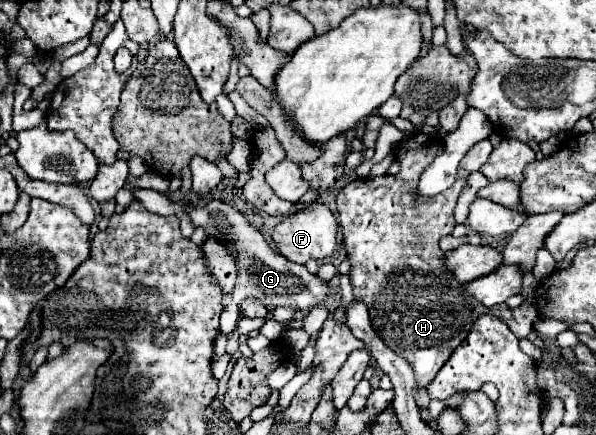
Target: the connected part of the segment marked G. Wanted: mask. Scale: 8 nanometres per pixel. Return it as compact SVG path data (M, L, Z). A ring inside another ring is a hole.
M210 200L206 206L188 206L188 216L194 228L202 228L208 238L226 242L226 250L234 254L234 262L238 268L238 282L232 292L234 306L238 306L246 298L258 298L270 310L276 306L294 306L296 310L302 310L316 306L318 302L328 302L330 298L330 304L334 304L334 308L340 308L342 302L334 302L334 298L340 298L338 290L330 282L324 282L316 274L310 274L306 266L282 258L282 254L274 250L264 234L258 232L232 204L224 200Z

